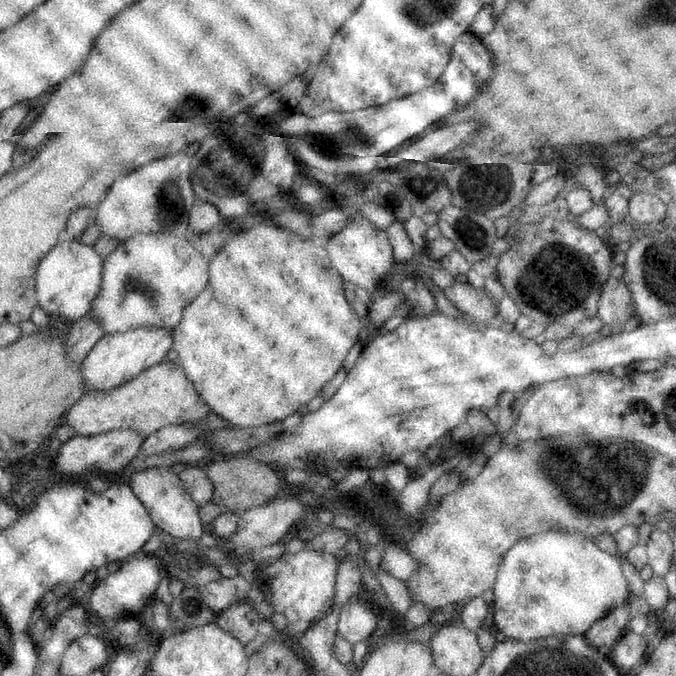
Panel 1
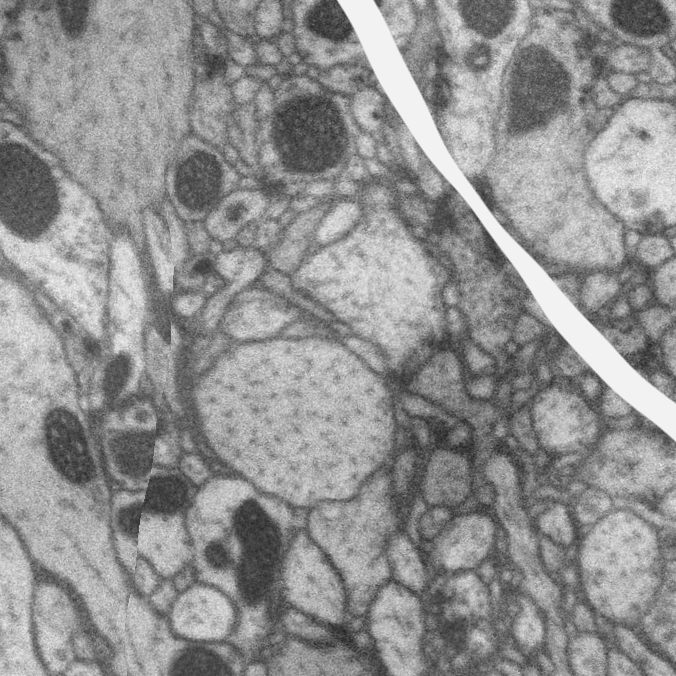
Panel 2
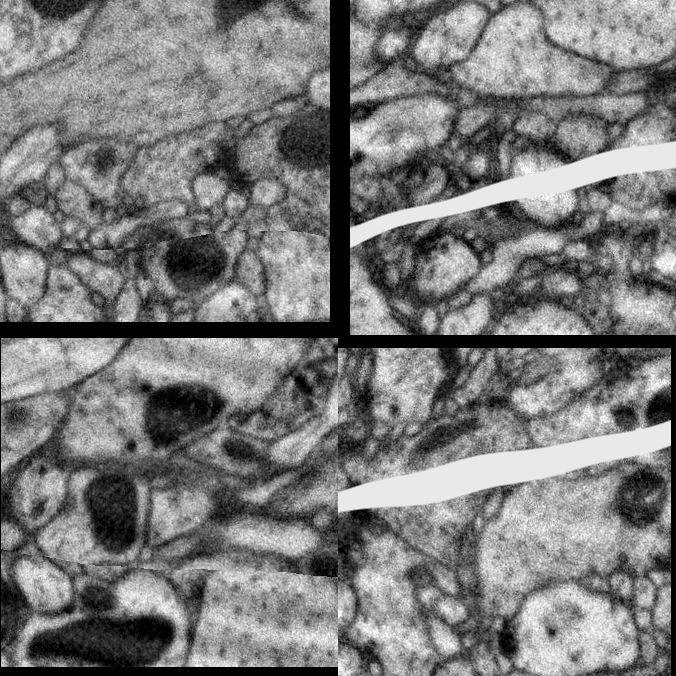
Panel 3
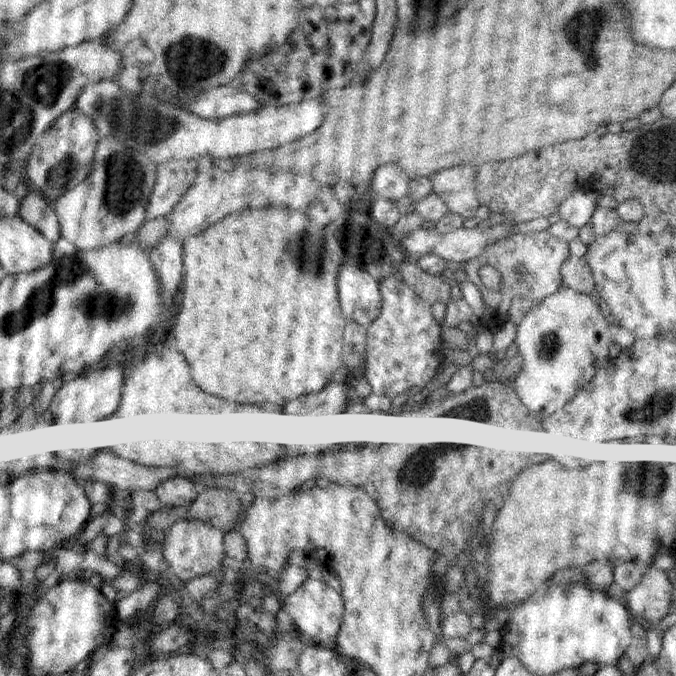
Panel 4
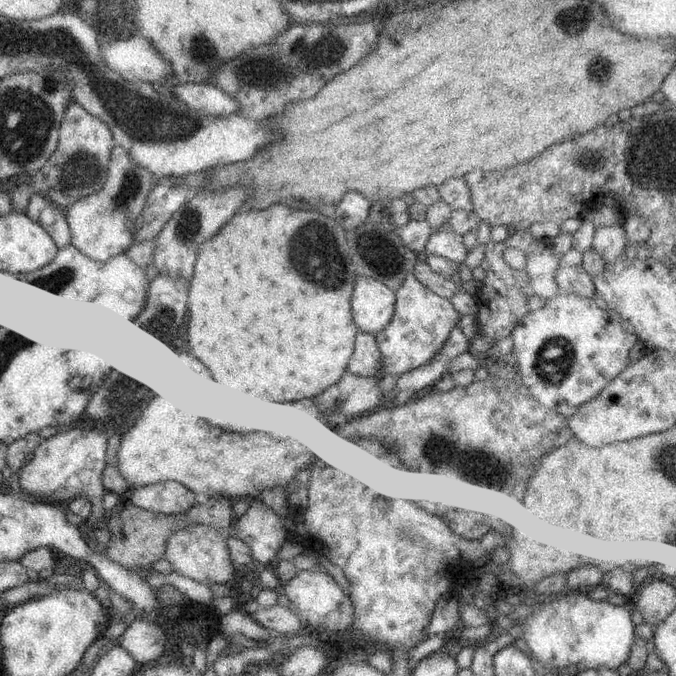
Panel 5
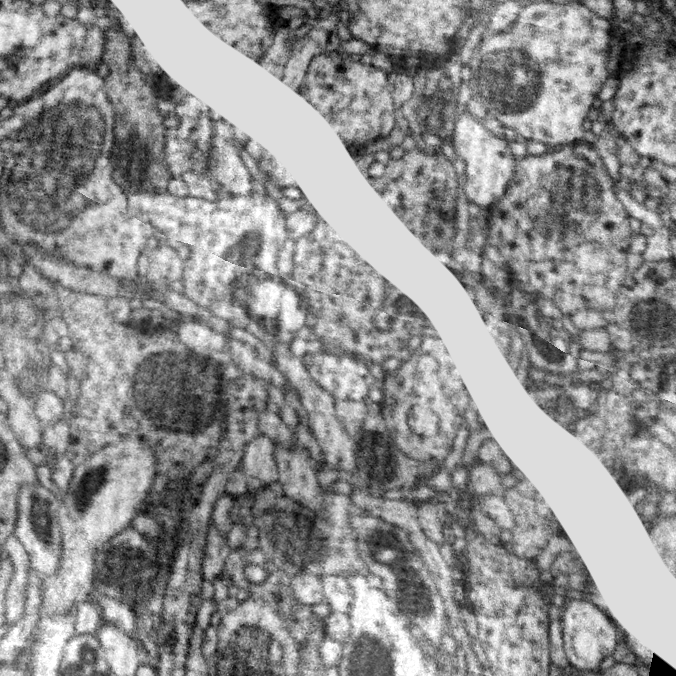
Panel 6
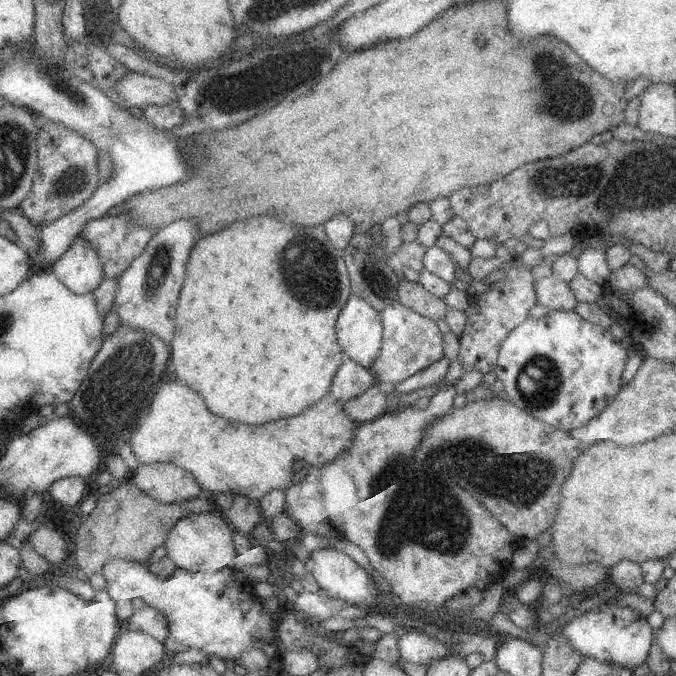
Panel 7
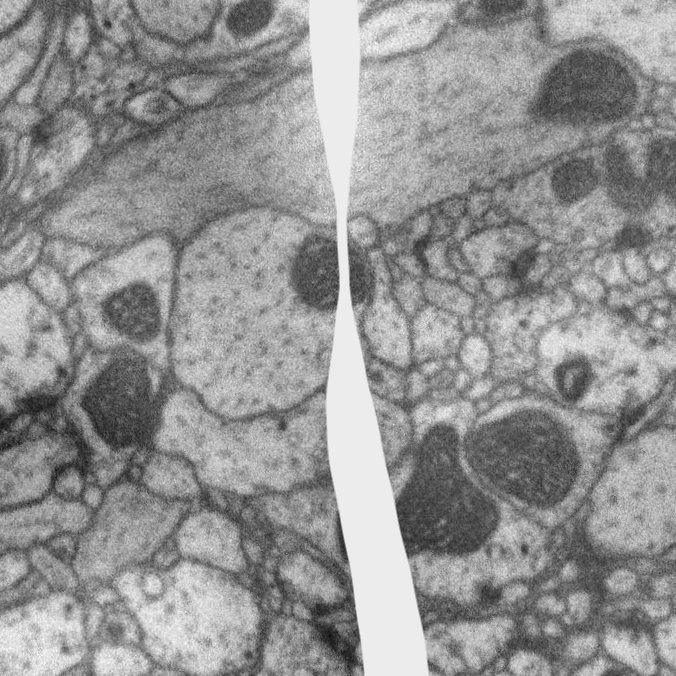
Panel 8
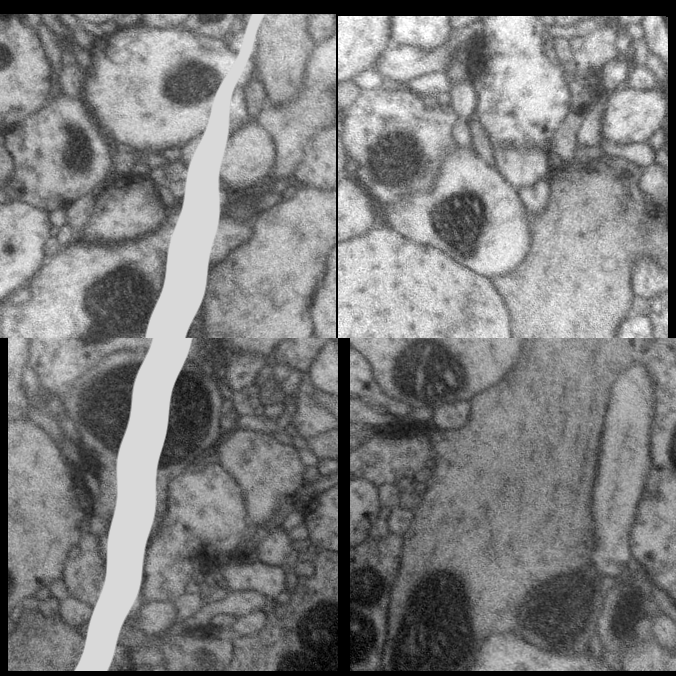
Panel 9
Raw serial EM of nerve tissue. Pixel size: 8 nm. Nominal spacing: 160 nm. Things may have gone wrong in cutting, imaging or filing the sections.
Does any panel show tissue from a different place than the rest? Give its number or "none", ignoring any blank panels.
6

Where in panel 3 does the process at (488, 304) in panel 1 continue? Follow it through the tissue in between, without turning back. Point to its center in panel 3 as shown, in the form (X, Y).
(105, 281)

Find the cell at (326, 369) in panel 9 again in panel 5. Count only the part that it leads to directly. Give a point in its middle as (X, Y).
(372, 305)

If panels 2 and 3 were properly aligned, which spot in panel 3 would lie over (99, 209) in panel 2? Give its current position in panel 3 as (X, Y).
(75, 54)

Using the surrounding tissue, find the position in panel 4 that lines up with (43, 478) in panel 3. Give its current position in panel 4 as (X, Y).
(64, 147)

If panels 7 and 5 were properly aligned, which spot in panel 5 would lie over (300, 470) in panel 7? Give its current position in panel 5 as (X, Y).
(309, 478)

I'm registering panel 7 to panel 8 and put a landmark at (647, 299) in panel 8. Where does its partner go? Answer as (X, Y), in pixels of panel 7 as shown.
(610, 305)

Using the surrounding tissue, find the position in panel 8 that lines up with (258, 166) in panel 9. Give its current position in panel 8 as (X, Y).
(218, 524)

